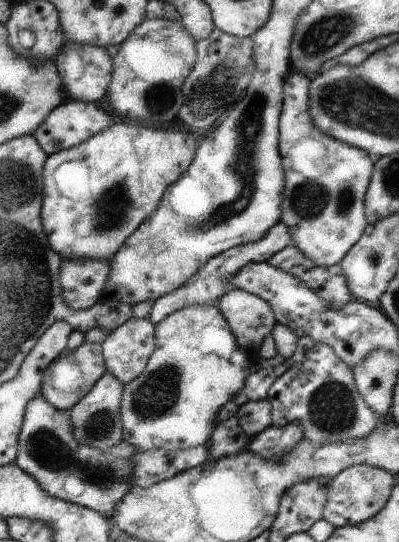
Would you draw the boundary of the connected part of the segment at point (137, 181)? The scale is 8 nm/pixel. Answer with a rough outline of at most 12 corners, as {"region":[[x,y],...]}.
{"region":[[112,125],[43,167],[62,261],[112,259],[194,136]]}

